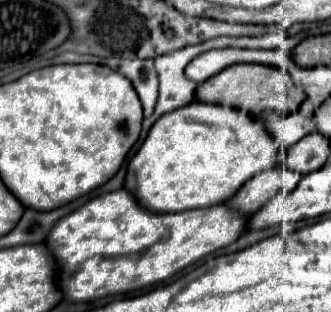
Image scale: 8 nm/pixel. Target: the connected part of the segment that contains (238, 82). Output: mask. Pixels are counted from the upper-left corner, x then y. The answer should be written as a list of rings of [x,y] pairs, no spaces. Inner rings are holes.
[[[231,65],[231,67],[223,69],[221,73],[203,81],[195,91],[195,101],[199,101],[199,103],[227,105],[233,109],[239,109],[241,105],[259,105],[259,107],[243,109],[249,115],[253,115],[253,119],[257,119],[257,121],[267,119],[267,115],[271,115],[273,111],[279,111],[279,115],[287,115],[297,105],[301,105],[303,99],[305,99],[303,91],[299,91],[295,85],[291,85],[289,75],[271,65],[269,67],[267,65]],[[255,99],[259,99],[259,101],[255,101]]]

